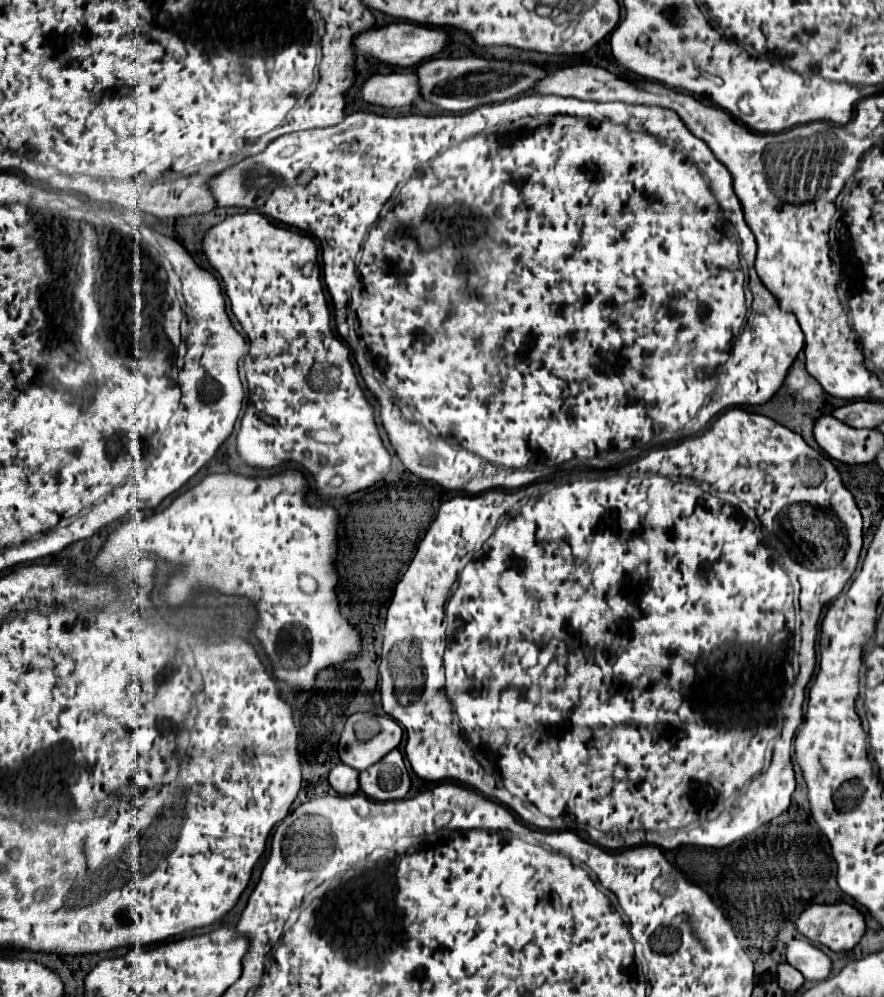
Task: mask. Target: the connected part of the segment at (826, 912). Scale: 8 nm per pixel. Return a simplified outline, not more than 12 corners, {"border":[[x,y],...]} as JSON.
{"border":[[849,903],[811,905],[797,929],[831,951],[851,951],[867,923]]}

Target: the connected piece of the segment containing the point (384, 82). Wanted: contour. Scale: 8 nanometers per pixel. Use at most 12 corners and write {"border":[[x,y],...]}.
{"border":[[415,71],[373,75],[361,97],[405,107],[421,97]]}

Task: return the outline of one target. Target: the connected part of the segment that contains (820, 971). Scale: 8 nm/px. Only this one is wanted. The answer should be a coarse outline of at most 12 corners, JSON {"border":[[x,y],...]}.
{"border":[[805,939],[787,945],[787,963],[823,981],[831,959]]}

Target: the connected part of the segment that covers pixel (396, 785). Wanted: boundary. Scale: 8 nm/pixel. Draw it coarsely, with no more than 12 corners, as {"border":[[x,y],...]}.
{"border":[[395,749],[367,771],[361,791],[375,801],[403,799],[411,779]]}

